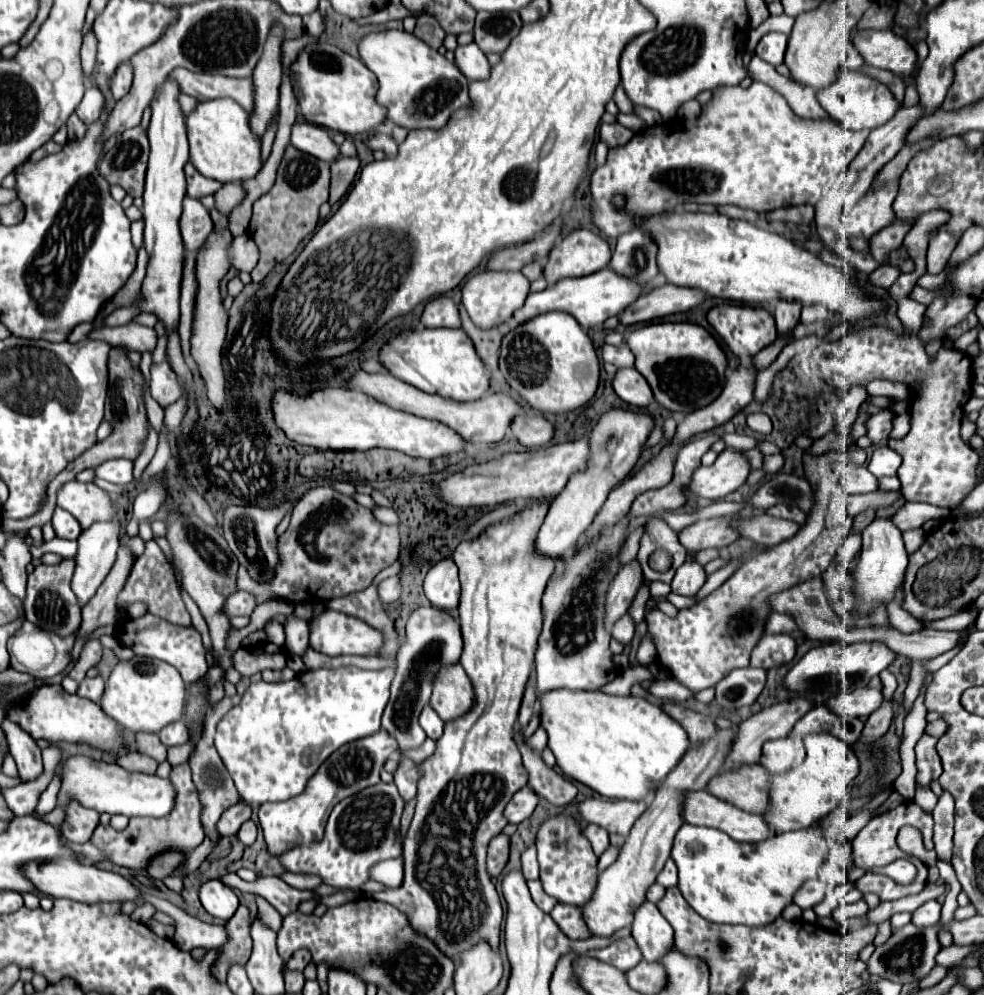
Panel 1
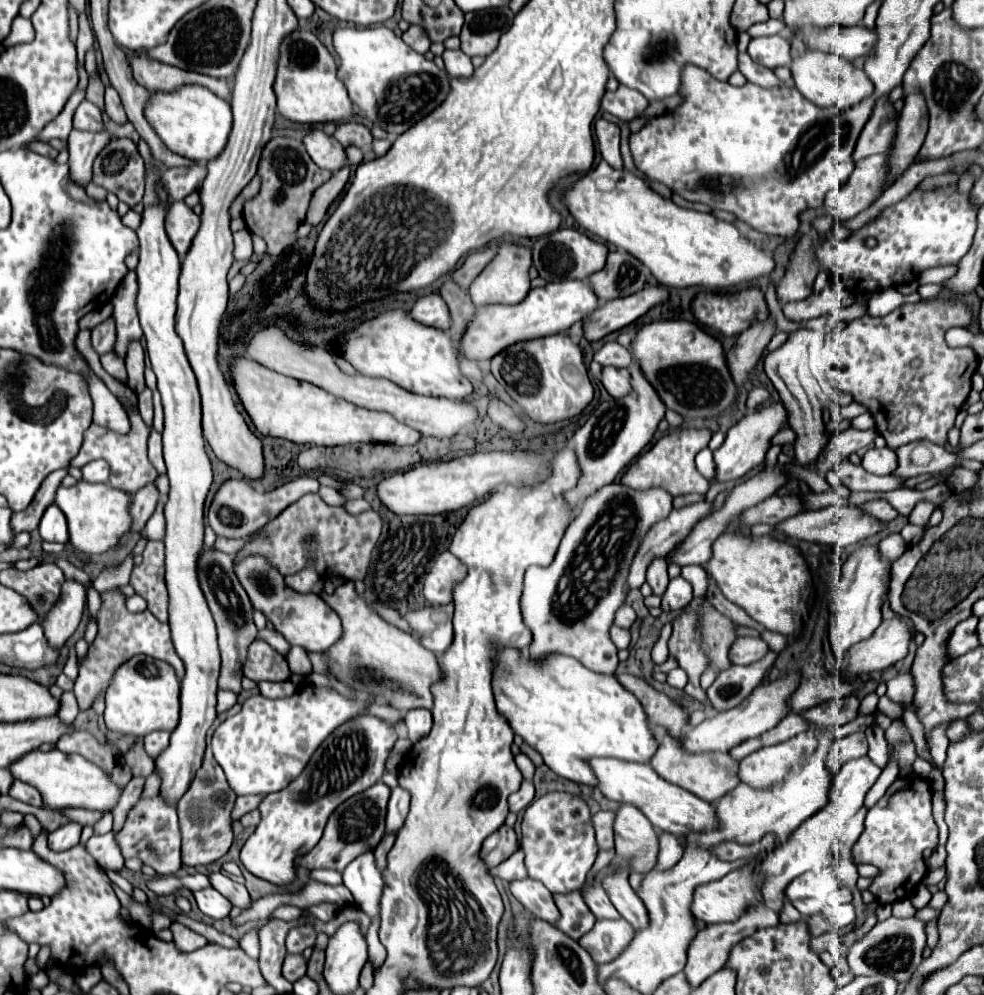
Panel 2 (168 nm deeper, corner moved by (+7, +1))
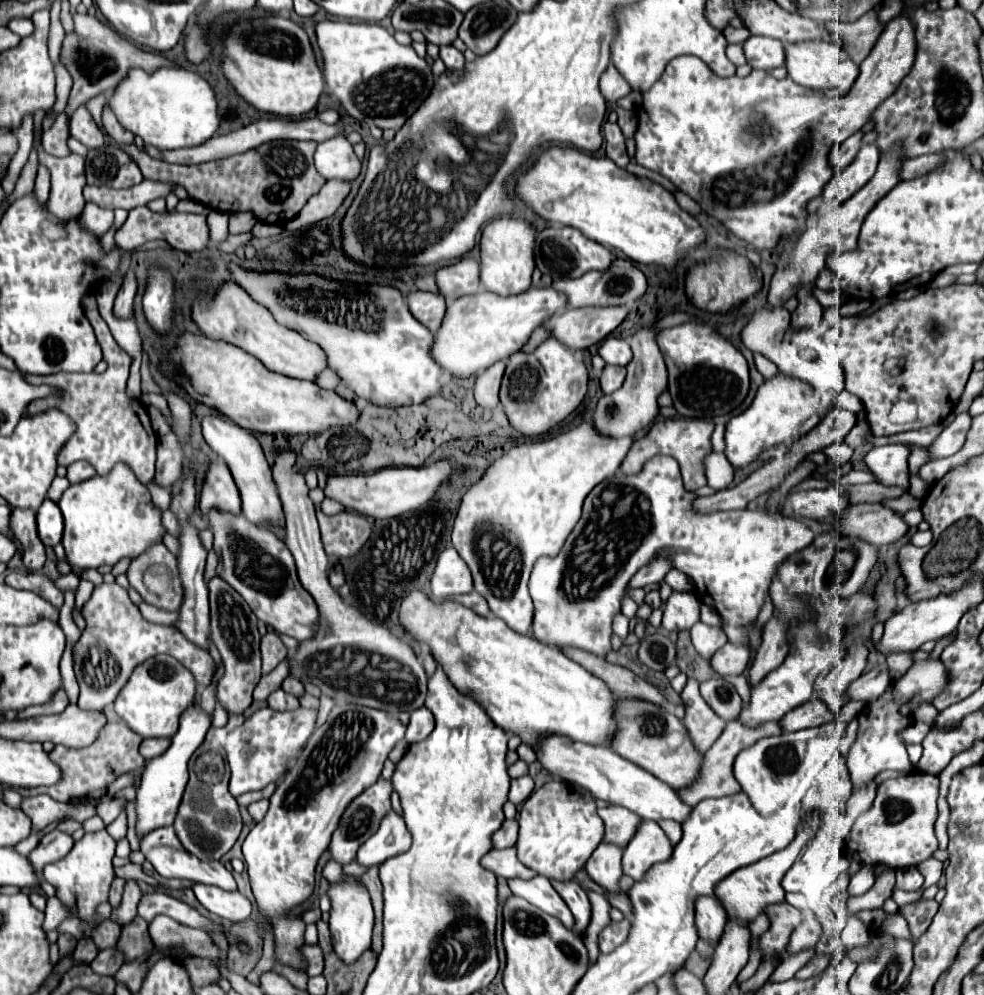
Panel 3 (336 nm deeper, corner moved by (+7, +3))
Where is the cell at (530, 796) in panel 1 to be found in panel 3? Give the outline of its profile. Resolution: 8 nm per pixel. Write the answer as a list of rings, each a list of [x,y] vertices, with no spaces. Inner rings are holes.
[[[522,776],[510,782],[510,794],[508,800],[514,804],[522,804],[534,790],[534,780],[530,776]]]

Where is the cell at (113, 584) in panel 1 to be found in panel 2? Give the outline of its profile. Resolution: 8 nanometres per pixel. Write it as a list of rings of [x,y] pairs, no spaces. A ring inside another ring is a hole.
[[[146,484],[144,488],[140,488],[136,494],[132,494],[132,504],[130,504],[130,518],[132,518],[132,526],[130,532],[142,532],[148,518],[152,516],[154,508],[158,502],[158,490],[154,488],[154,484]]]

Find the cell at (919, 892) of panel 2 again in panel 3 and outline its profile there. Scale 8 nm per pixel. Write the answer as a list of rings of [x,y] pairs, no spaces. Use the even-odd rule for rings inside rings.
[[[908,866],[906,870],[896,870],[896,888],[900,890],[918,890],[924,878],[916,866]]]

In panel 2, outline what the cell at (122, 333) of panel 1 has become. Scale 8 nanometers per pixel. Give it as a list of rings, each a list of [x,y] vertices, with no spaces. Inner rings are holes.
[[[132,340],[126,348],[126,370],[128,386],[140,394],[144,390],[144,350],[138,340]]]

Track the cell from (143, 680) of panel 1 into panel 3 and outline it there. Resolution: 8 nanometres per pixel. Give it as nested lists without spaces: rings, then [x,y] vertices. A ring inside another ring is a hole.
[[[158,654],[134,668],[130,680],[120,690],[114,708],[118,716],[124,718],[126,724],[142,738],[172,738],[172,734],[178,732],[178,720],[182,712],[194,706],[194,698],[196,680],[190,670],[186,670],[176,658],[168,654]]]

